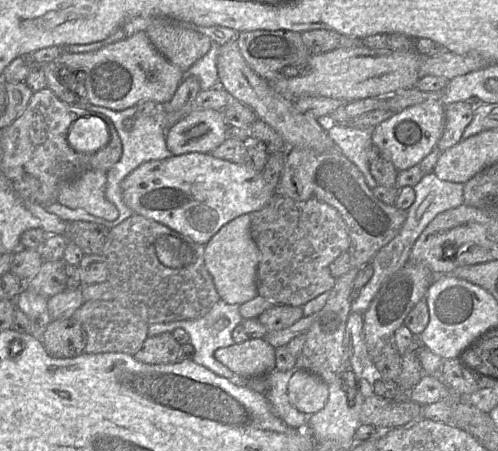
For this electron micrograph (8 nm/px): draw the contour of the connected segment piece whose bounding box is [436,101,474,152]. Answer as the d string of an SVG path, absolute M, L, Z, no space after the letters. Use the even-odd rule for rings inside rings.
M459 101L445 106L445 126L436 148L444 152L460 142L461 136L470 124L474 107L468 101Z

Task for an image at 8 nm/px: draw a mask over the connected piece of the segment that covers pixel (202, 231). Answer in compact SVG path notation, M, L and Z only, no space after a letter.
M199 152L144 162L122 180L121 190L123 202L134 214L161 223L202 245L223 225L238 216L262 209L275 195L275 190L266 183L261 171L256 171L245 163L237 164L216 158L210 153Z

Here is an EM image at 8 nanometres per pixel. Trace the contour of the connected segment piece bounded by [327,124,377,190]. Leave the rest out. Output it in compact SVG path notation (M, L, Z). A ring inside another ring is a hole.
M334 124L327 131L336 147L363 174L371 190L377 186L367 157L369 149L373 146L372 131L373 128L351 128L342 124Z

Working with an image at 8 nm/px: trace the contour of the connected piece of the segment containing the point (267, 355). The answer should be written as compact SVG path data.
M247 339L219 348L215 358L231 370L236 379L267 375L276 369L275 348L265 339Z

